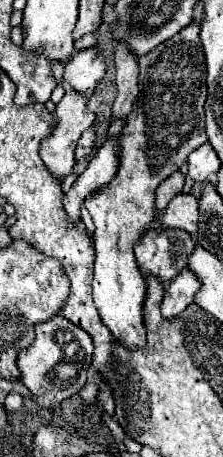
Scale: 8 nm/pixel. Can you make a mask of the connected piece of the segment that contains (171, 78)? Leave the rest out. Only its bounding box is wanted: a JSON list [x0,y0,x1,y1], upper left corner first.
[85,23,207,349]

